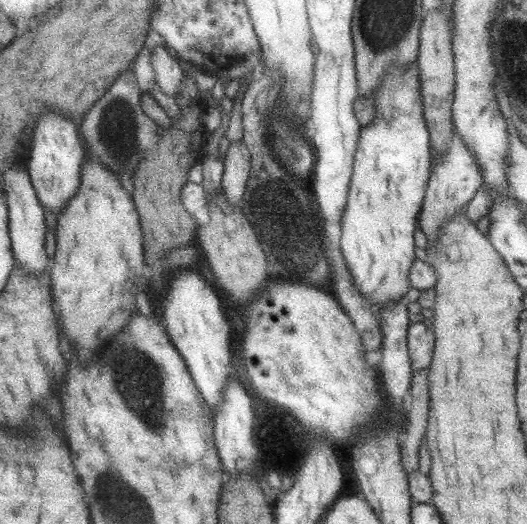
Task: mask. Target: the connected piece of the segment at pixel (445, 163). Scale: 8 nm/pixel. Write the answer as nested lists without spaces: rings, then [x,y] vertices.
[[[453,128],[453,135],[451,141],[445,150],[445,154],[440,154],[436,159],[432,159],[431,174],[425,188],[425,193],[422,200],[421,210],[417,217],[417,227],[424,234],[427,239],[427,245],[436,245],[436,239],[438,239],[438,231],[440,231],[440,225],[446,223],[448,219],[452,219],[454,215],[460,213],[462,208],[468,205],[468,202],[472,200],[475,192],[482,186],[482,177],[478,170],[477,164],[472,158],[471,152],[464,146],[461,138],[457,135],[455,128]]]

